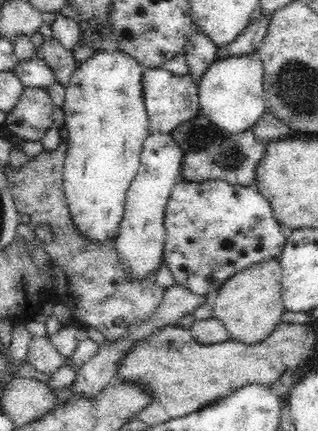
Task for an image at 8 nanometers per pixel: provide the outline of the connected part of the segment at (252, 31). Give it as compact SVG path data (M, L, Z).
M260 16L259 19L244 27L244 30L232 42L218 46L215 54L216 61L256 52L266 34L269 18L270 16Z

